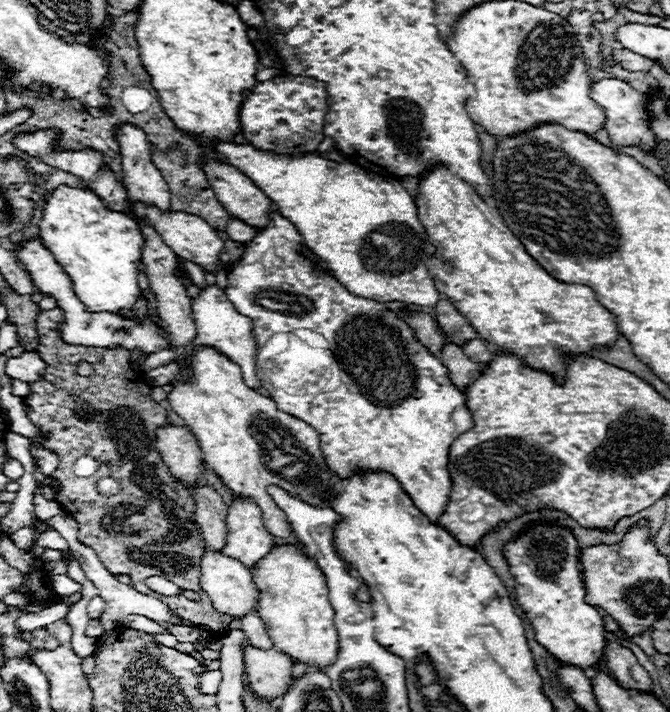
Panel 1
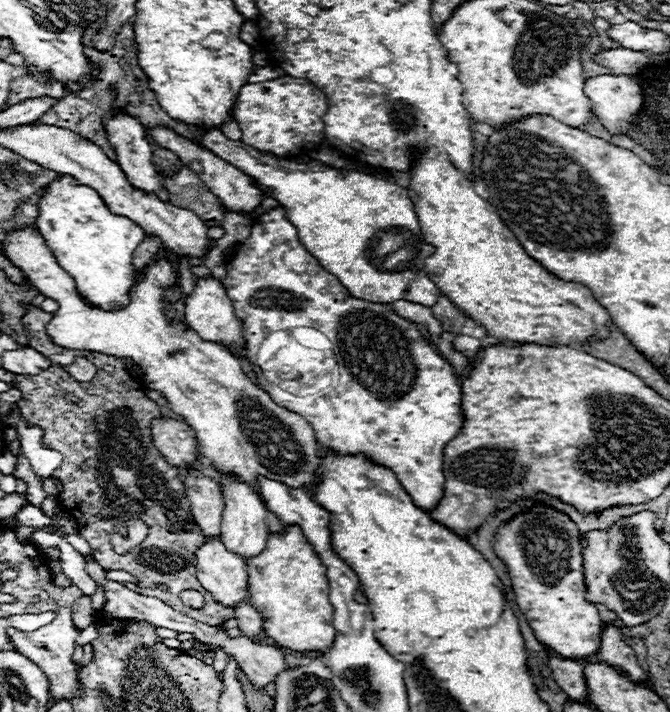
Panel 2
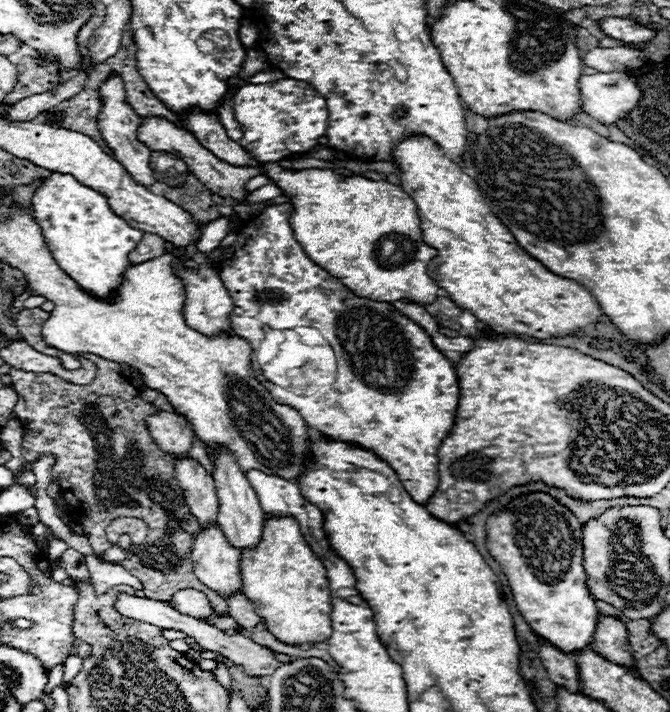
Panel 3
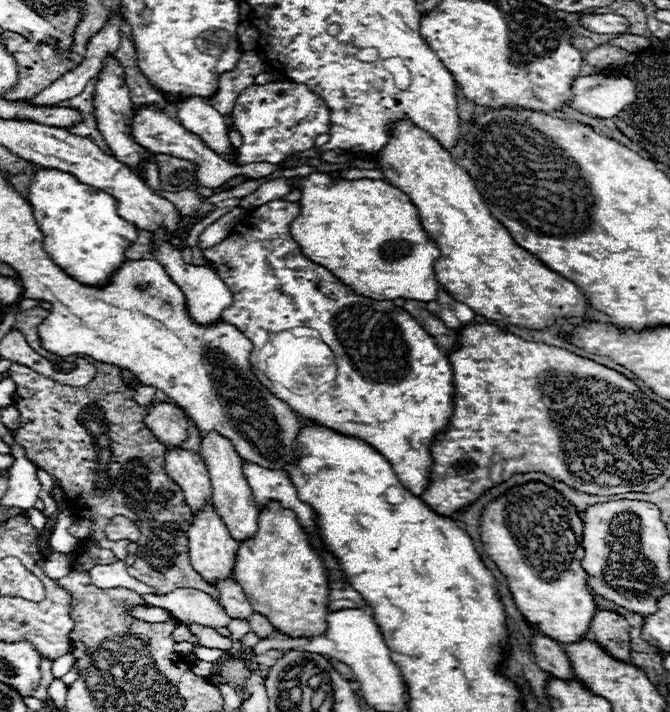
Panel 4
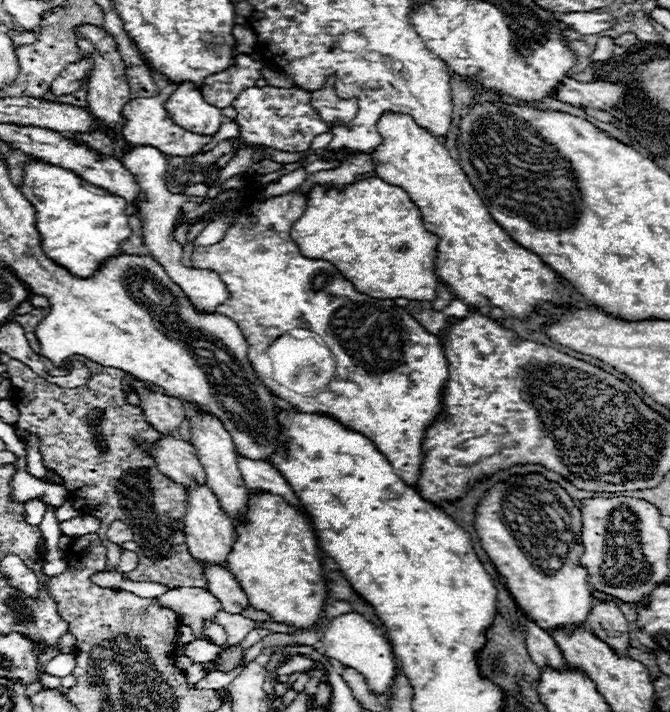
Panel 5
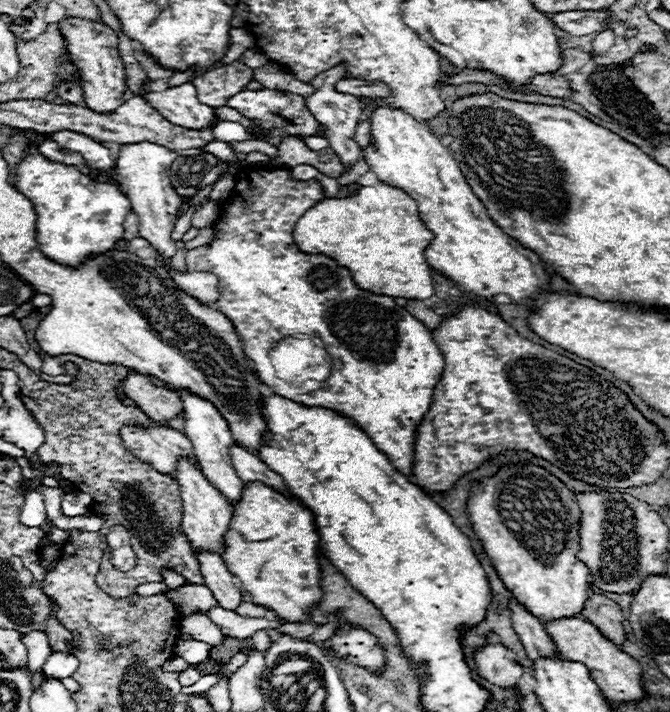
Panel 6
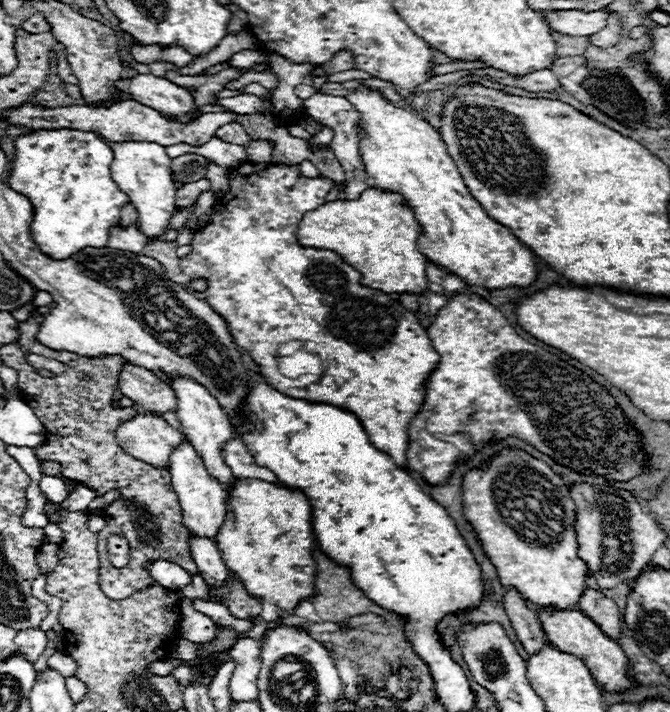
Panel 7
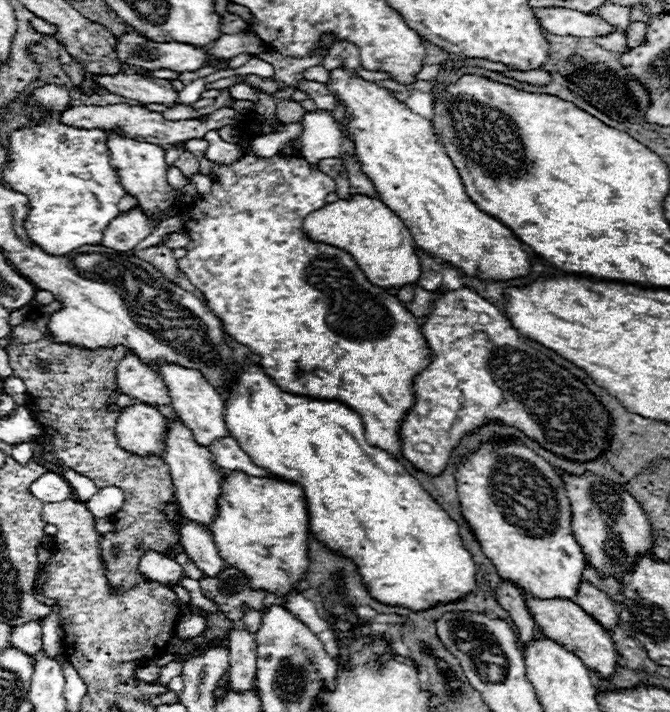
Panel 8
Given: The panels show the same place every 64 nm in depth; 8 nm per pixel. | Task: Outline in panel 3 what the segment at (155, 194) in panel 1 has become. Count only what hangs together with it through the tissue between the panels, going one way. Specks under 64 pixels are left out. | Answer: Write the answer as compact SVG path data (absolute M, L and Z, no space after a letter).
M112 76L108 78L102 86L100 86L100 96L104 102L102 112L98 114L98 128L102 132L102 136L106 138L106 144L110 144L114 158L126 168L126 172L130 172L130 176L134 176L134 180L146 188L150 188L156 180L154 180L154 172L150 168L150 154L152 150L138 140L138 126L140 126L140 116L132 112L132 108L126 104L124 100L124 84L120 80L120 76Z

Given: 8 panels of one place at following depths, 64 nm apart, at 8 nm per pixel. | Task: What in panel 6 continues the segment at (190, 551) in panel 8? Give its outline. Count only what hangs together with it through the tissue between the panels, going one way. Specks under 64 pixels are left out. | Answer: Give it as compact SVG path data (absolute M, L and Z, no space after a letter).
M196 554L200 568L202 568L202 578L204 584L212 590L214 598L218 600L218 604L226 610L234 610L238 608L238 604L242 600L246 600L248 596L244 596L244 592L240 590L240 586L234 582L234 576L230 574L230 570L226 568L224 560L218 554Z

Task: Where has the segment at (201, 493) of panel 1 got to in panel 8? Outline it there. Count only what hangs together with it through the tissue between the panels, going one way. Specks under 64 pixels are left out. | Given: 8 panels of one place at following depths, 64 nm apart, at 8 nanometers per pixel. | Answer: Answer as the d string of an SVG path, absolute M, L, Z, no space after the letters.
M134 404L130 408L122 408L120 412L122 414L116 424L118 444L138 456L162 458L168 434L166 418L156 408L146 404Z

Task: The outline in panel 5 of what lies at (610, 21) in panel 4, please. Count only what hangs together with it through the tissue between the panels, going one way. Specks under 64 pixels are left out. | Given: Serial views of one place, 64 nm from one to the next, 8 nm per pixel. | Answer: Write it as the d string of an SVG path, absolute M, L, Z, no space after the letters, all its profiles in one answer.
M570 12L564 14L562 22L580 34L600 34L614 26L614 16L606 12Z

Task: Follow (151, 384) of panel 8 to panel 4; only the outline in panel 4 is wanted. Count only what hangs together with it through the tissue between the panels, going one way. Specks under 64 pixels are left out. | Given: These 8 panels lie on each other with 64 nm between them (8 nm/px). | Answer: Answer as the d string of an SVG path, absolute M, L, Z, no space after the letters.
M152 402L146 416L146 426L158 436L158 442L166 448L182 446L188 436L188 416L176 404Z

